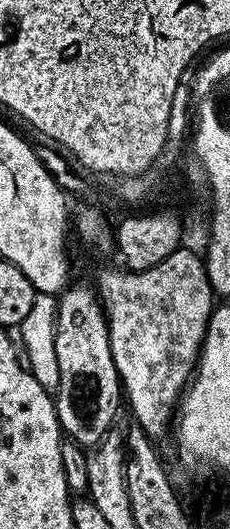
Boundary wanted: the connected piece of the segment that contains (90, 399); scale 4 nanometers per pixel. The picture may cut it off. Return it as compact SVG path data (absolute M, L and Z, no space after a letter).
M69 286L58 299L54 348L60 385L54 402L61 432L81 447L93 449L113 430L116 410L120 403L122 407L122 384L110 349L108 319L97 292L88 287Z

